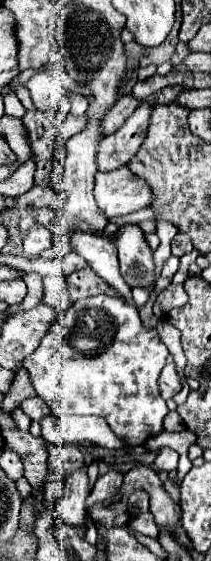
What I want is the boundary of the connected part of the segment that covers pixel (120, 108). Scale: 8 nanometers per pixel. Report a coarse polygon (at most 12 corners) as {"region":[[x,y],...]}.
{"region":[[124,94],[104,118],[104,134],[116,132],[140,106],[140,98]]}

